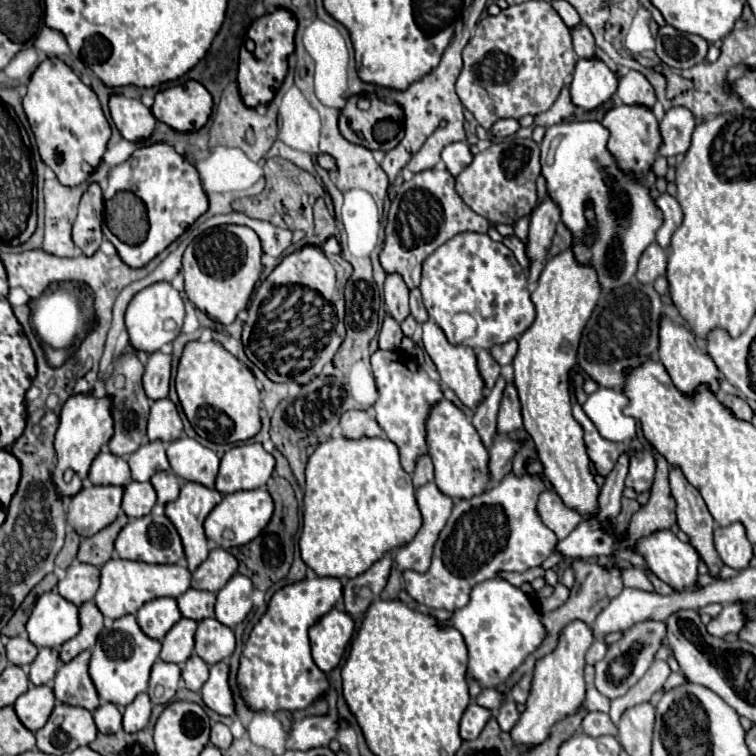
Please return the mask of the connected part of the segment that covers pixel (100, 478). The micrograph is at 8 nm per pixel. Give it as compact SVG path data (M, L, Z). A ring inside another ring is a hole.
M100 452L88 472L88 480L92 484L114 484L114 486L126 486L130 478L130 468L126 458L114 456L112 452Z

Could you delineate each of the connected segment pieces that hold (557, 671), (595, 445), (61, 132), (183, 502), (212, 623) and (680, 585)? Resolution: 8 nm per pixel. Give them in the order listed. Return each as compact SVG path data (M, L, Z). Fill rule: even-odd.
M572 622L564 634L560 634L560 646L544 658L536 662L534 678L532 678L532 690L526 702L526 710L520 714L516 726L510 730L510 738L520 748L530 748L536 744L542 744L550 736L550 728L560 722L566 716L572 716L578 712L578 708L584 702L584 656L594 642L590 626L584 622Z
M574 402L572 412L574 412L574 418L580 422L580 426L584 428L584 440L586 440L586 448L588 448L590 460L596 464L598 472L600 472L602 476L606 476L606 474L612 470L612 466L616 464L618 456L626 450L626 446L624 446L624 444L614 444L614 442L604 440L604 438L598 434L596 426L592 424L592 420L586 416L586 412L582 410L582 406L580 406L578 402Z
M50 58L40 62L34 70L22 105L44 164L54 170L64 186L78 186L84 182L98 168L110 138L110 124L104 118L96 92L60 58Z
M186 482L180 490L180 496L174 502L168 502L166 506L166 516L170 518L170 522L174 524L174 528L178 530L180 538L182 538L182 546L184 546L184 556L188 562L188 570L194 572L198 568L198 564L202 564L208 556L208 538L204 534L204 520L210 514L210 510L222 500L222 494L218 490L208 490L206 486L200 486L198 482Z
M206 618L198 622L198 630L194 636L194 652L206 662L216 664L220 660L230 658L234 652L234 632L220 624L216 618Z
M670 530L642 538L634 550L646 558L646 568L676 592L698 590L698 554Z

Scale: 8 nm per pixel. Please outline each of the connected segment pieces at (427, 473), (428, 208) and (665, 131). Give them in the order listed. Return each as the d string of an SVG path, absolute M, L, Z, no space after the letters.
M422 456L416 464L416 470L414 470L414 488L420 488L422 484L428 484L432 480L434 480L432 460L430 460L430 456Z
M430 168L412 176L412 180L404 182L390 206L388 224L386 224L386 240L380 252L380 264L386 274L398 272L408 288L416 288L420 284L420 266L422 262L446 240L460 232L480 232L488 230L490 222L476 214L470 206L462 202L462 198L454 190L454 178L446 168Z
M670 108L660 122L662 146L658 152L666 158L686 154L690 148L694 128L696 128L696 120L692 118L690 110Z

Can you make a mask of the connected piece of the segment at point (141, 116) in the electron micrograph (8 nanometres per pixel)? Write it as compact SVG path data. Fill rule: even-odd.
M122 94L110 96L110 116L118 132L130 142L150 138L156 126L156 118L150 108L146 108L140 100L132 100Z

